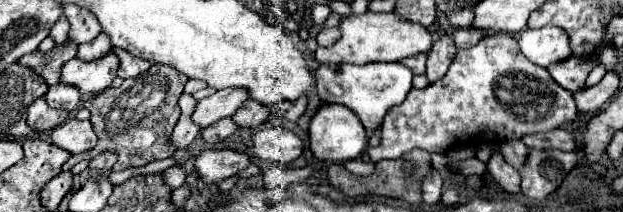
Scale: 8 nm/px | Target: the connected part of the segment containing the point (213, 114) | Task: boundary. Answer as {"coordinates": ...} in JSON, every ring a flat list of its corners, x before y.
{"coordinates":[[223,88,223,90,217,90,213,96,203,98,201,102,197,102,193,120,199,126,205,128,205,126,209,126,209,124,213,124,213,122,217,122,221,118,233,116,247,98,249,98,249,92,245,88]]}

